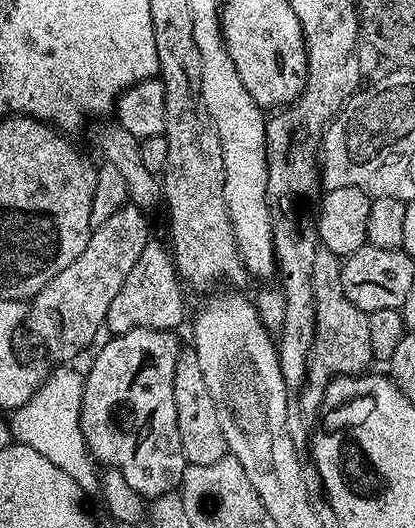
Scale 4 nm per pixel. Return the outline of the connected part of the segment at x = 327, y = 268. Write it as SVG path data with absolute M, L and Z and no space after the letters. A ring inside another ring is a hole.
M318 251L313 271L313 289L317 303L317 328L325 328L319 337L319 356L327 371L337 376L356 376L364 373L368 364L374 363L371 354L371 333L367 327L369 313L359 310L355 302L347 298L341 277L342 257L330 252Z

